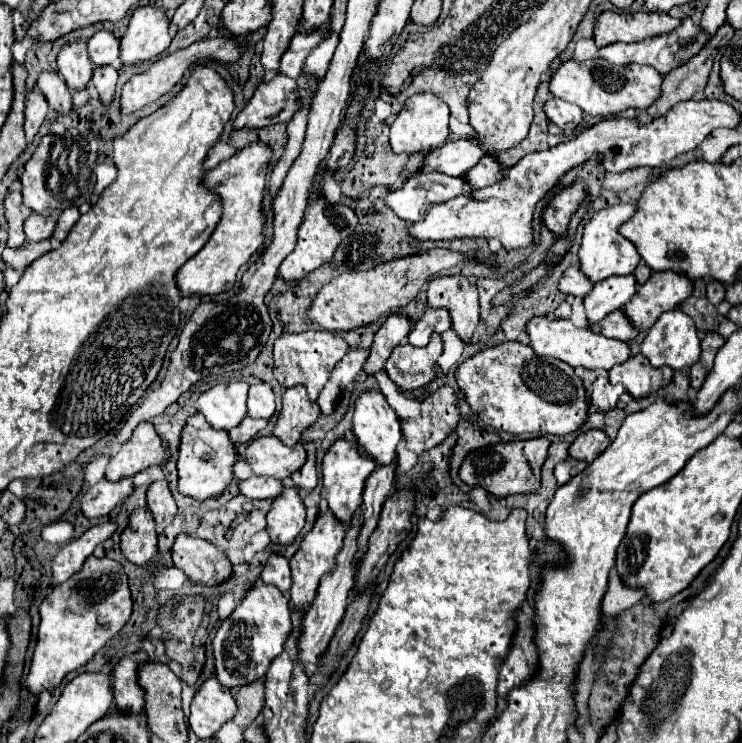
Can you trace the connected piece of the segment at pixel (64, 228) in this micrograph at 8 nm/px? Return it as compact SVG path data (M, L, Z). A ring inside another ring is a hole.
M67 208L67 212L63 212L59 216L59 220L57 220L57 228L53 232L53 238L55 240L63 240L77 220L79 220L79 210L77 208Z

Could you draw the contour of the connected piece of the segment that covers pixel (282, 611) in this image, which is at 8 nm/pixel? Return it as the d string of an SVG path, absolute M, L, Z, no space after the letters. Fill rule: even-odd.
M271 554L261 572L261 580L265 584L255 582L251 586L251 590L243 596L243 600L237 604L231 616L219 624L215 638L213 638L217 680L227 688L243 686L243 684L263 678L271 660L283 652L285 640L291 632L291 618L289 618L291 606L289 606L289 600L283 596L289 592L293 584L289 560L281 554Z

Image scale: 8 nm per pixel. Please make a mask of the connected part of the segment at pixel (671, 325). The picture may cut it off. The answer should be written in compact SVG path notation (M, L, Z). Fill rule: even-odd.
M679 308L663 312L659 316L659 320L647 332L645 340L641 342L641 354L645 358L649 358L653 368L669 366L673 370L683 370L683 368L693 366L699 360L699 354L701 354L701 342L697 338L697 328L695 328L693 320Z

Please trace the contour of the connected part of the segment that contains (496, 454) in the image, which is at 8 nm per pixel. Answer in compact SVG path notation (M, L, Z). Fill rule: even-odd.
M531 438L531 440L515 440L515 442L497 442L491 446L477 448L469 452L459 468L459 478L469 486L481 486L493 496L509 496L519 492L531 492L539 488L541 466L547 458L549 440L547 438Z

